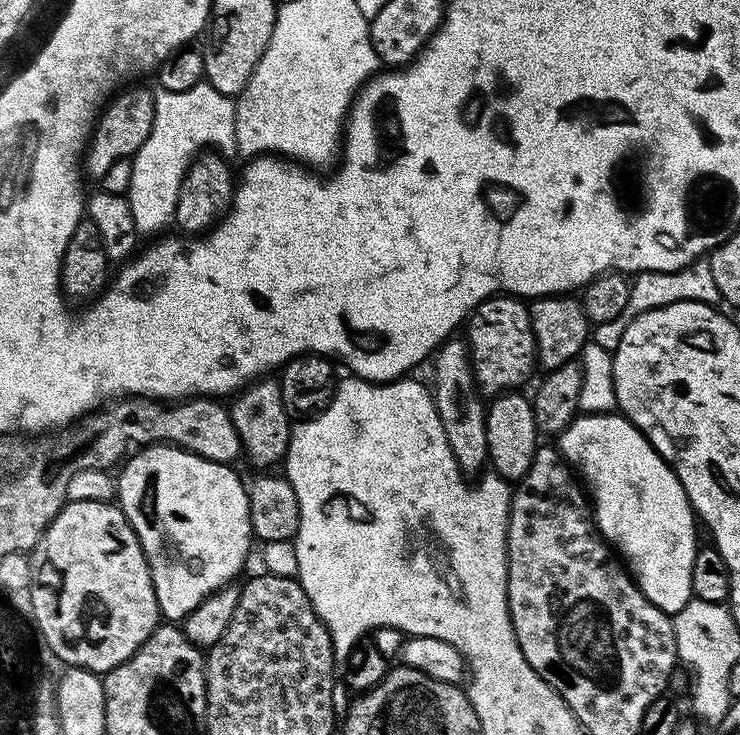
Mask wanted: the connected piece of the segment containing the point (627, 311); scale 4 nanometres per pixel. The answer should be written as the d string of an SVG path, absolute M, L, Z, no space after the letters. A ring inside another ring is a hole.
M706 258L695 260L678 271L672 272L641 272L635 275L630 292L630 300L626 302L626 308L611 322L595 325L592 330L592 342L602 346L602 350L616 352L626 329L635 317L652 309L661 308L678 301L698 301L703 304L717 305L721 299L718 294L718 286L715 285L714 274L711 273L710 264Z

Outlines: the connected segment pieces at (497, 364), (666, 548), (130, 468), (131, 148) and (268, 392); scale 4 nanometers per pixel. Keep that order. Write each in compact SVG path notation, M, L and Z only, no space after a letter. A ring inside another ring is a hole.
M501 294L483 300L467 321L467 328L468 355L472 357L472 372L476 375L476 383L481 393L503 394L509 390L519 389L521 387L519 384L526 383L531 378L532 371L537 371L538 361L532 319L528 313L528 304L521 297Z
M620 414L577 415L572 425L560 433L558 447L569 468L586 485L594 509L594 523L605 541L624 555L623 563L634 577L635 586L651 604L664 612L680 612L682 606L693 599L692 567L698 551L698 520L671 466L652 449L648 438Z
M151 444L149 448L128 457L119 469L116 485L118 503L126 514L129 526L136 531L144 556L148 559L152 585L165 621L183 621L184 616L198 606L198 602L232 582L254 545L248 489L245 481L240 481L236 470L227 464L210 462L198 454L173 448L170 444Z
M132 86L124 90L129 90L129 92L121 91L113 95L96 121L96 127L93 128L86 145L86 155L82 160L87 175L89 172L93 181L99 182L102 174L106 174L106 170L110 170L114 162L135 156L142 142L150 138L150 130L154 126L156 113L156 98L151 91L148 93L146 89L136 87L140 86Z
M261 378L248 385L231 401L230 411L234 430L238 430L243 455L256 470L272 470L287 457L288 443L292 437L293 421L282 406L282 390L276 378Z

